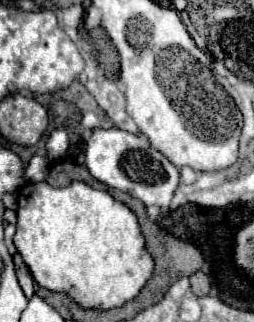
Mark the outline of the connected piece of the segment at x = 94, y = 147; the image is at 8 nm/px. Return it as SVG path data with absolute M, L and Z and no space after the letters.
M96 128L86 142L84 156L86 156L86 168L96 180L122 192L134 194L146 206L156 204L162 210L168 210L172 194L178 186L178 168L170 160L166 160L158 150L154 150L146 138L130 134L120 128L108 128L108 130Z

